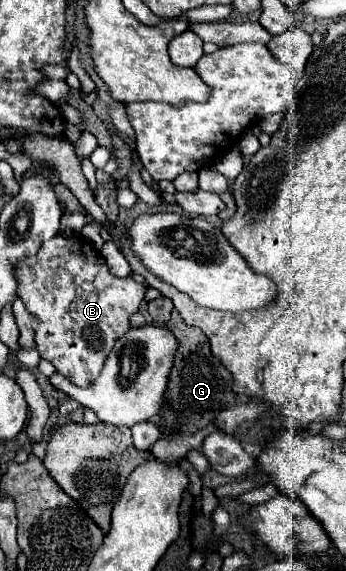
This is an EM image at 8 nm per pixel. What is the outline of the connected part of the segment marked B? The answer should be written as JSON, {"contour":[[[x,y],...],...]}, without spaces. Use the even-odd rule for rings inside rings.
{"contour":[[[53,237],[41,245],[37,257],[21,261],[17,277],[21,277],[17,295],[37,317],[35,343],[41,359],[51,361],[73,385],[91,385],[117,337],[129,329],[129,317],[137,313],[147,287],[131,277],[119,279],[111,275],[103,255],[83,237],[77,237],[77,241]]]}

